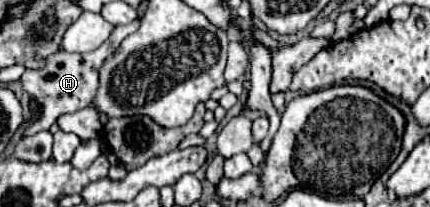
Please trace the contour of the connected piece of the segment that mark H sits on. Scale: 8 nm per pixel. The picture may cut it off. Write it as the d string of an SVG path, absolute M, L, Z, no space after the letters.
M138 21L134 23L128 23L128 25L118 25L114 29L114 33L110 35L110 39L100 45L98 49L90 51L90 53L66 53L66 51L58 51L54 53L52 57L48 57L46 65L42 69L26 69L24 75L22 75L22 87L32 95L32 97L50 97L50 99L42 99L42 115L36 123L30 123L22 137L28 137L28 135L36 135L40 131L46 131L50 129L60 115L66 115L66 113L76 113L84 107L92 107L94 105L94 93L98 91L98 69L102 67L102 63L106 61L108 55L112 55L118 45L138 29Z

